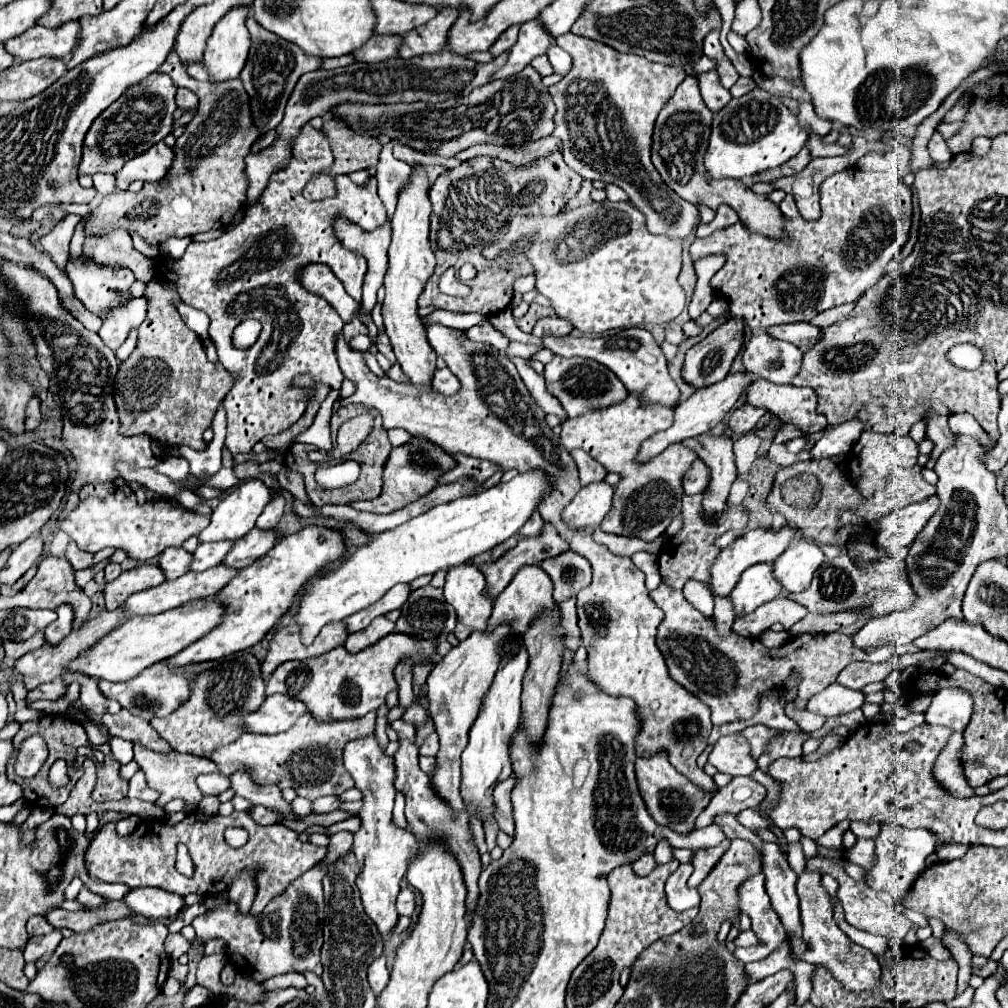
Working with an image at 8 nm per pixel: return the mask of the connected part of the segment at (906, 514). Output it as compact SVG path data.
M932 495L922 503L914 503L884 515L878 521L878 529L874 533L874 545L878 549L910 547L936 509L938 509L938 497Z

